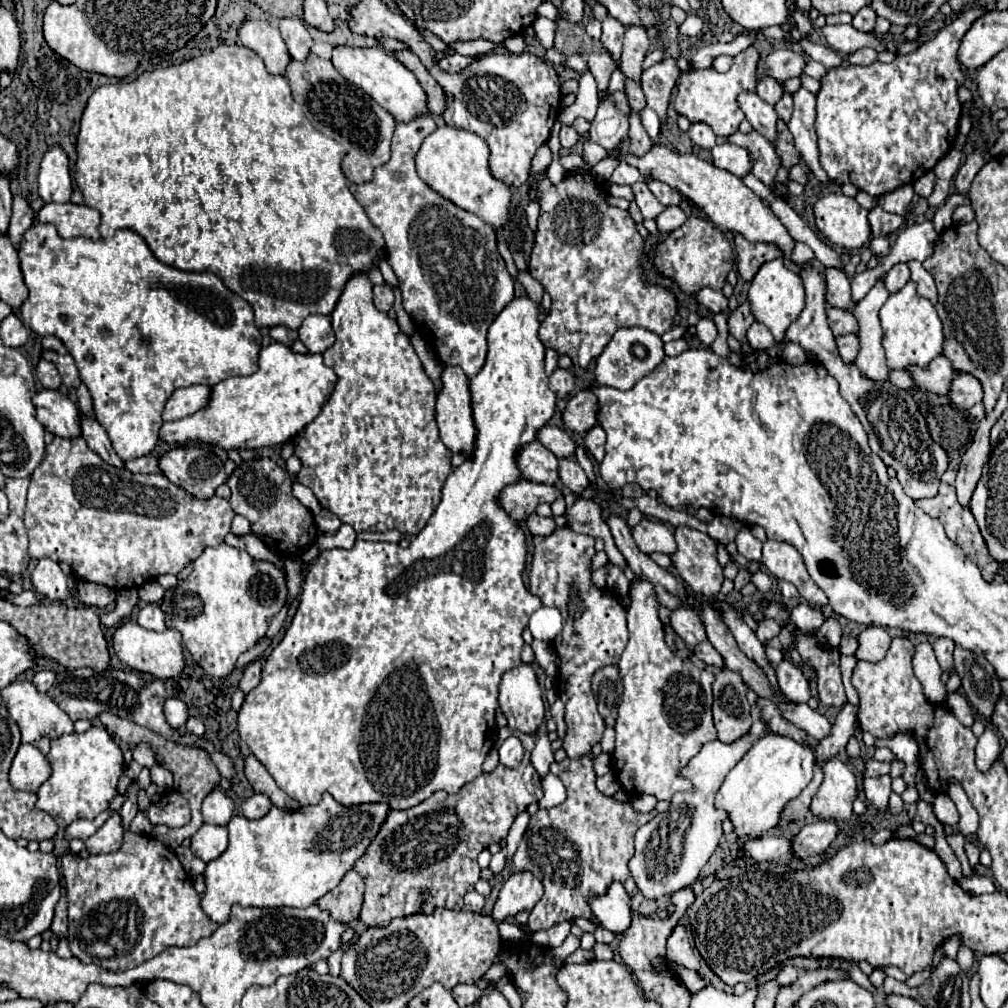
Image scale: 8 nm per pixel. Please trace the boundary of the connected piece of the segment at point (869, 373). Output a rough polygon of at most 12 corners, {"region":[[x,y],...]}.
{"region":[[885,279],[851,311],[859,321],[855,365],[873,381],[889,377],[879,309],[889,291]]}

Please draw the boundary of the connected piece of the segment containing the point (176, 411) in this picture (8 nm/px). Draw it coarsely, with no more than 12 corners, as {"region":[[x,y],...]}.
{"region":[[191,385],[173,391],[163,421],[193,415],[209,401],[211,387]]}

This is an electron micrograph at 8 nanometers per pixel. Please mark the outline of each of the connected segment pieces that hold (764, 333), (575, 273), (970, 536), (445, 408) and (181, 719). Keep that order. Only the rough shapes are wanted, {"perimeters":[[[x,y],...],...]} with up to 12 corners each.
{"perimeters":[[[757,321],[747,331],[747,343],[755,351],[775,345],[771,331]],[[589,171],[537,181],[545,347],[587,367],[671,329],[645,241]],[[941,483],[931,499],[919,499],[927,515],[939,519],[947,537],[975,561],[985,581],[999,563],[955,487]],[[443,365],[435,419],[441,441],[467,457],[475,445],[469,379]],[[181,699],[165,701],[165,719],[171,727],[183,727],[189,709]]]}

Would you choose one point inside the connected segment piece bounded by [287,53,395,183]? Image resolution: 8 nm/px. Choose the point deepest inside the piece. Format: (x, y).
(339, 109)

